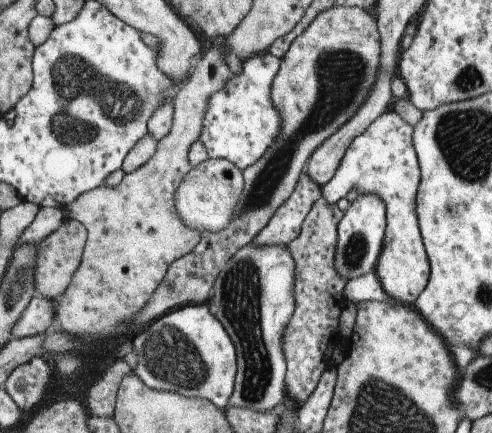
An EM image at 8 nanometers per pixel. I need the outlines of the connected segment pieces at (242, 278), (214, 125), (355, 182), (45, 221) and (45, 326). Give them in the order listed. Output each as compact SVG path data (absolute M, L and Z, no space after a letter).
M246 244L240 248L225 266L222 267L214 282L214 292L206 303L210 313L224 326L235 347L237 356L237 374L234 392L228 400L229 407L243 407L268 412L277 408L286 398L284 380L287 364L282 350L284 330L294 312L294 282L296 266L286 246L254 246Z
M267 51L254 58L249 57L242 64L242 72L238 76L232 73L226 86L208 98L204 128L199 138L208 150L208 159L224 158L244 171L258 162L274 144L276 136L280 136L282 118L274 108L271 86L280 64L281 60Z
M389 110L378 116L360 136L352 140L334 177L321 188L321 196L330 204L346 197L352 189L359 194L374 194L382 198L386 206L386 231L375 274L388 297L412 306L426 288L431 270L416 211L420 180L420 164L414 150L412 124L402 120L395 111Z
M40 207L34 222L24 230L24 234L20 234L16 246L40 243L44 238L50 236L52 232L56 232L66 219L66 214L58 207Z
M34 296L12 328L14 339L40 335L53 329L55 325L55 305L52 299Z

